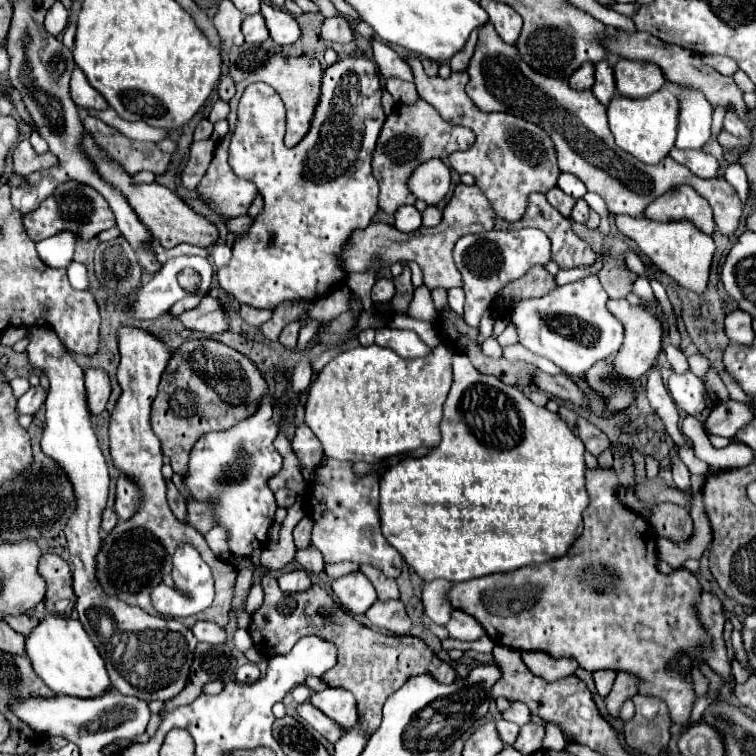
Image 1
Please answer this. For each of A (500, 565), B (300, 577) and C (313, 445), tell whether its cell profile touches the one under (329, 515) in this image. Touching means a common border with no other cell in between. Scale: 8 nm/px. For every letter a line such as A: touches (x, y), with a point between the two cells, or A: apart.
A: touches (380, 525)
B: apart
C: touches (320, 460)

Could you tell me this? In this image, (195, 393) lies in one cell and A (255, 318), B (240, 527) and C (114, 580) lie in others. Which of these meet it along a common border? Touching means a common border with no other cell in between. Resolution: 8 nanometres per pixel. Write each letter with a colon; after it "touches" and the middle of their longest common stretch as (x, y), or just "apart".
A: apart
B: touches (219, 430)
C: touches (151, 404)

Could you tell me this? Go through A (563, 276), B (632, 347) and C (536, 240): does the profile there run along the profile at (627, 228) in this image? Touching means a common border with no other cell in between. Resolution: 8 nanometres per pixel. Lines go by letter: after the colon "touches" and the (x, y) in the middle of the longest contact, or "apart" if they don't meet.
A: apart
B: apart
C: apart

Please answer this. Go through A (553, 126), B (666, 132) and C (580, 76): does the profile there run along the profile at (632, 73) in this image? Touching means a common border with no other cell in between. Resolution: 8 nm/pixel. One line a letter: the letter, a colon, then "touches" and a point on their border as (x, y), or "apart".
A: apart
B: touches (639, 97)
C: apart

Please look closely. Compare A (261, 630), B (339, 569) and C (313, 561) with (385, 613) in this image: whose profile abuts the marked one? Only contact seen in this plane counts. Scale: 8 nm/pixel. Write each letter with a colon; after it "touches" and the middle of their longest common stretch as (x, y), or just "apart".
A: touches (389, 632)
B: apart
C: apart

